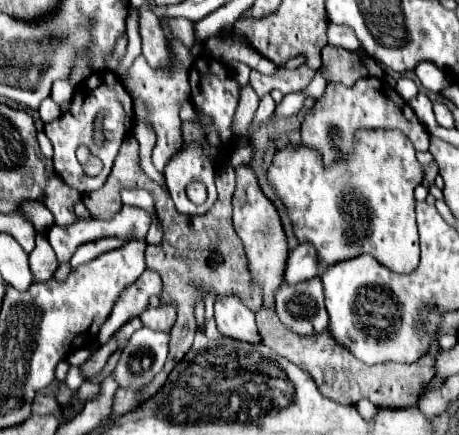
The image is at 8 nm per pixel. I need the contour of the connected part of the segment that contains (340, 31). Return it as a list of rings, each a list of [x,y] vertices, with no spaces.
[[[328,24],[328,44],[332,46],[342,46],[346,50],[360,50],[362,44],[358,44],[358,38],[354,36],[354,32],[350,32],[350,28],[346,26],[338,26],[338,24]]]

